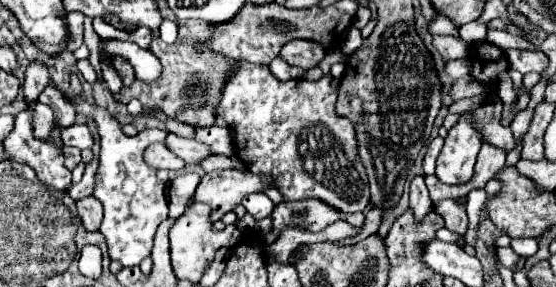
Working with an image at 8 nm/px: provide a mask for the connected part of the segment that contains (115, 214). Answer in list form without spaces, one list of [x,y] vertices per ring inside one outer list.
[[[75,103],[79,119],[95,121],[101,135],[101,165],[95,175],[93,195],[103,203],[105,217],[101,223],[101,233],[109,247],[109,257],[121,261],[123,267],[139,265],[145,257],[149,257],[153,247],[153,235],[159,223],[167,217],[167,195],[165,185],[155,177],[155,169],[143,163],[143,151],[147,145],[155,141],[163,141],[167,131],[161,129],[145,129],[135,137],[127,137],[111,113],[103,107],[89,103]]]

